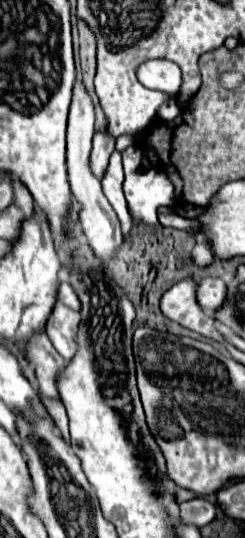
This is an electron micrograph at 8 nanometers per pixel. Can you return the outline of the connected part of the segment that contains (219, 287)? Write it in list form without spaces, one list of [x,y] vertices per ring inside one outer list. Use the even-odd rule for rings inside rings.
[[[202,278],[198,282],[198,304],[206,312],[216,312],[220,306],[224,306],[224,294],[226,294],[226,284],[220,278]]]

